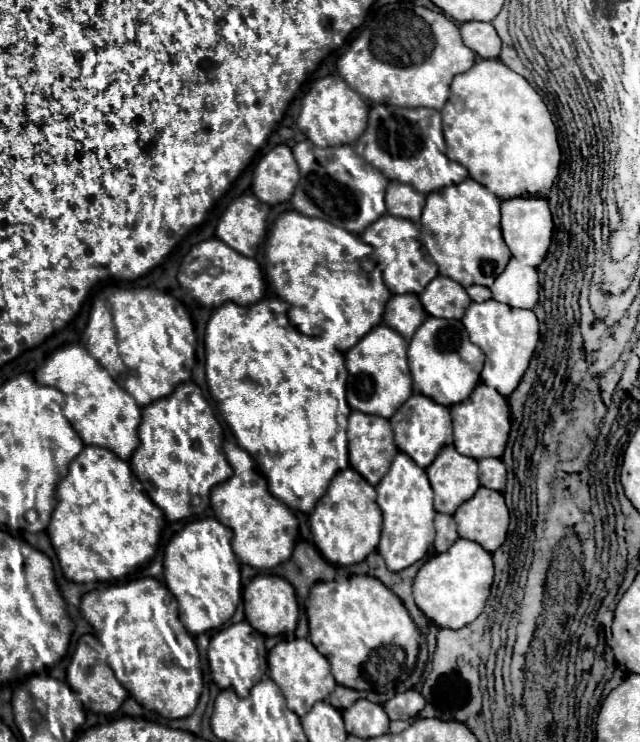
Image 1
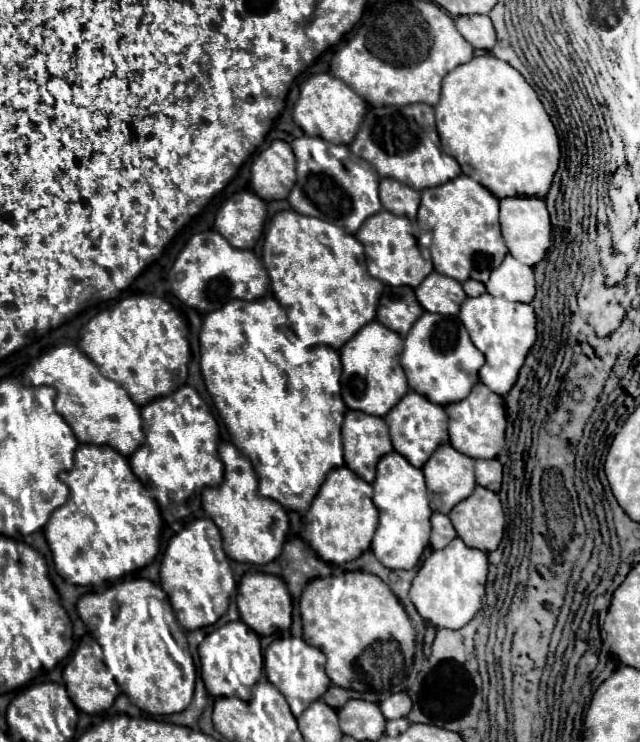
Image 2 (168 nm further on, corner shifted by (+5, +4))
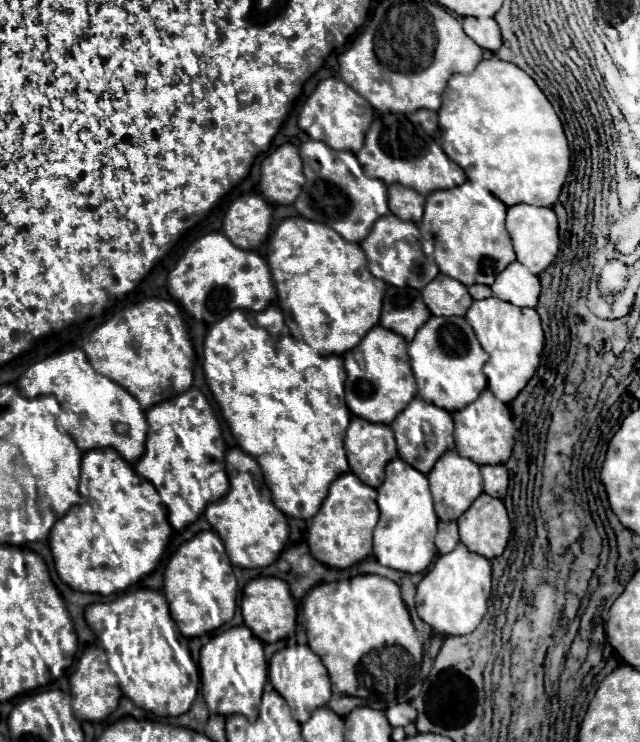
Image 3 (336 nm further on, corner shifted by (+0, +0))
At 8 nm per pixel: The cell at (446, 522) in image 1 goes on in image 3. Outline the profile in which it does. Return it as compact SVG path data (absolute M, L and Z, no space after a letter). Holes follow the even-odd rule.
M439 522L439 532L435 536L435 546L441 554L451 552L459 542L459 532L457 532L457 522Z

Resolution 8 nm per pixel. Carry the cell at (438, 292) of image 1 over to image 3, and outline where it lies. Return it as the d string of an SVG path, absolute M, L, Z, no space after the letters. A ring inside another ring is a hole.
M445 274L433 278L421 290L421 296L433 316L465 316L467 308L473 302L467 286Z

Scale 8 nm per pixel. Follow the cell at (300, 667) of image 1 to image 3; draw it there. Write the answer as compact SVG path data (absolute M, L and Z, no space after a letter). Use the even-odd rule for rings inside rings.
M291 646L273 654L269 662L269 680L273 688L287 700L295 720L303 724L315 708L321 708L331 698L331 680L321 658L309 646Z

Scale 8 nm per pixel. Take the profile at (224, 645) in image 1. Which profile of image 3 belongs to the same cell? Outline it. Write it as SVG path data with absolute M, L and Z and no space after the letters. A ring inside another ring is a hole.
M235 626L229 630L223 630L215 634L203 648L199 658L199 670L201 670L201 684L203 684L203 696L213 714L243 714L247 720L257 718L257 708L261 704L263 686L267 682L267 660L263 656L263 642L257 640L257 636L247 626Z

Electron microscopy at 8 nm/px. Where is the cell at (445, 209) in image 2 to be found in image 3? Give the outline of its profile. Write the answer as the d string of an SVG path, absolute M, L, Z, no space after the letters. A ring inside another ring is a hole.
M469 180L451 190L431 192L420 222L421 234L434 242L433 256L441 274L451 276L465 286L491 286L497 274L515 260L511 238L505 230L505 212L507 206L499 198Z

